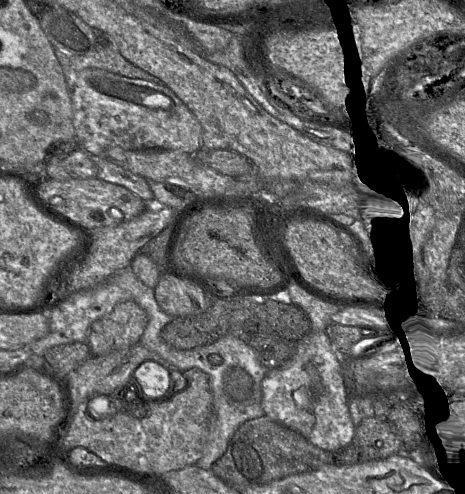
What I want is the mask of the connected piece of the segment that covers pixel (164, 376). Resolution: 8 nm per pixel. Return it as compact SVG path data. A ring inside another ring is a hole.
M145 361L134 371L128 389L138 392L139 396L148 400L164 399L172 392L171 369L175 368Z

